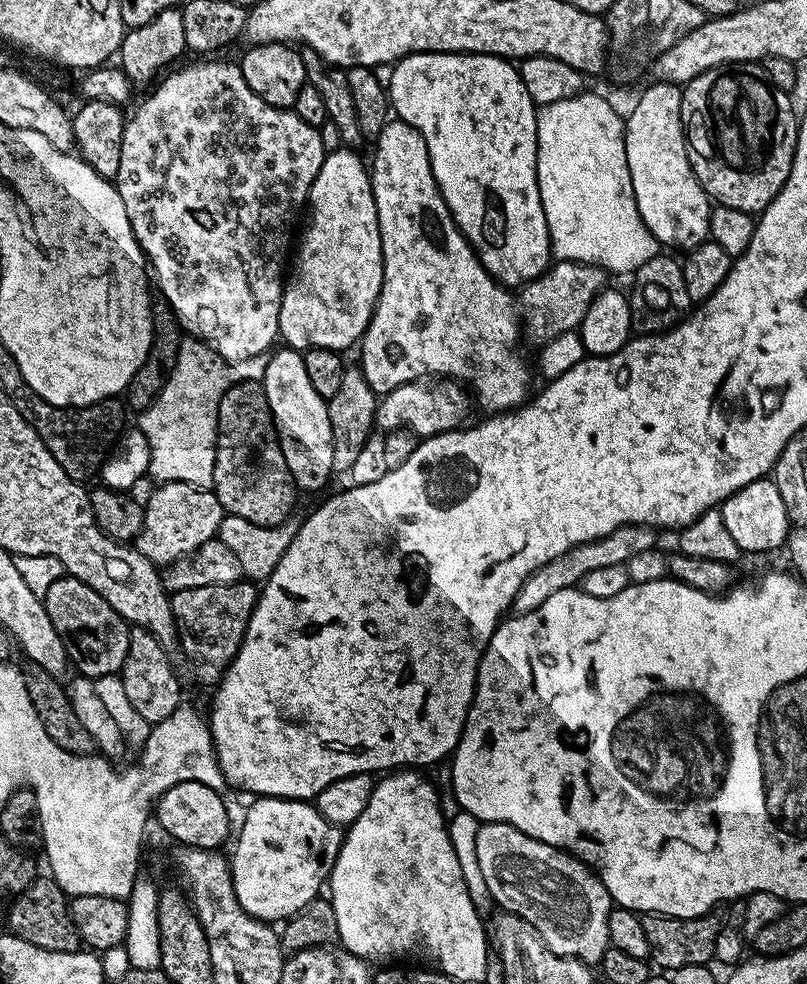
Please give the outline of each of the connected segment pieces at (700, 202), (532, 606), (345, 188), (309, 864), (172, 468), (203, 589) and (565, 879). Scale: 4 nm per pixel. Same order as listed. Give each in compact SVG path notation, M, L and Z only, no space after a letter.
M655 83L643 89L639 105L634 106L634 114L624 125L626 162L630 166L638 214L662 246L669 244L672 248L691 250L710 237L726 250L726 254L738 257L750 246L756 220L742 210L728 208L725 204L713 207L710 203L688 157L688 141L684 138L684 123L680 117L680 103L684 97L681 85Z
M627 524L614 530L608 536L598 538L594 542L586 542L582 546L574 546L574 550L566 550L566 554L558 554L558 558L546 562L546 566L538 566L538 570L534 570L530 578L522 582L522 590L518 590L511 611L519 614L538 610L538 606L542 606L542 602L546 602L550 594L558 594L558 590L577 587L580 580L586 578L586 574L590 574L590 570L627 564L628 560L639 551L657 547L656 536L658 536L657 529L650 528L647 524Z
M348 146L337 147L337 152L329 151L324 157L322 166L314 178L314 182L308 191L306 201L307 211L312 211L312 217L308 220L308 229L304 232L304 237L300 240L300 249L295 249L294 259L290 264L290 271L286 276L284 286L284 297L280 307L280 334L279 339L289 348L297 350L307 350L310 348L335 348L345 350L357 343L363 337L364 331L367 330L369 322L372 320L372 311L376 309L376 299L380 297L380 287L384 281L384 259L382 258L382 238L380 237L380 227L378 226L378 210L374 202L372 193L372 178L369 169L360 161L360 156Z
M261 796L253 801L244 821L241 824L239 821L240 837L236 840L236 849L230 852L234 894L246 914L265 922L283 922L321 895L320 887L323 884L325 887L331 877L344 841L344 832L341 825L326 822L315 803L281 800L279 796Z
M184 338L180 341L180 349L178 350L178 358L176 359L176 365L174 370L170 374L170 378L166 382L166 386L162 386L162 390L157 394L155 400L149 408L143 409L139 413L140 421L138 421L138 427L142 434L146 434L146 442L150 446L150 462L148 463L147 475L153 476L156 482L186 482L192 484L195 488L212 488L212 479L214 478L214 462L216 461L216 427L218 426L218 406L222 402L222 398L226 394L226 390L230 390L236 384L241 384L247 380L263 381L264 371L268 365L268 356L255 356L249 360L224 360L217 352L209 348L207 344L202 340L195 338Z
M252 582L197 586L171 593L178 648L184 651L185 658L193 664L192 676L198 683L216 686L223 680L225 668L242 646L257 595L257 585Z
M502 822L481 823L476 845L478 866L482 870L482 878L486 878L491 903L496 903L497 909L512 912L522 918L525 925L531 928L554 954L572 956L589 966L599 965L604 952L610 946L608 919L614 901L600 877L583 860L578 860L572 853L550 846L538 838L530 838L522 834L522 830Z

